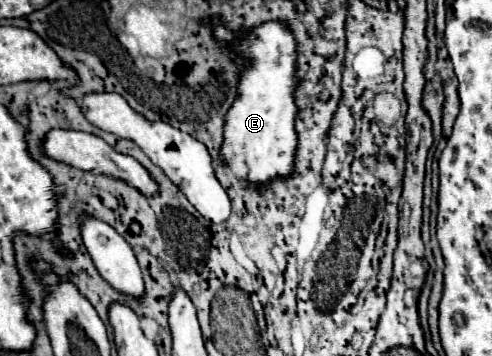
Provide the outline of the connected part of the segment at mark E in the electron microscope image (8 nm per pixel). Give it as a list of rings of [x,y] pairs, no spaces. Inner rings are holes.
[[[212,19],[214,35],[220,41],[232,41],[234,51],[232,59],[242,65],[240,77],[240,97],[232,105],[226,117],[224,127],[224,145],[222,159],[234,157],[234,153],[244,153],[248,163],[248,181],[254,187],[272,181],[274,177],[288,177],[294,171],[294,151],[296,151],[296,131],[294,119],[298,115],[298,107],[294,105],[294,89],[296,89],[296,41],[292,33],[280,23],[270,21],[252,29],[248,37],[236,37],[232,31],[222,27],[218,19]],[[250,57],[250,67],[244,67],[244,59]]]

